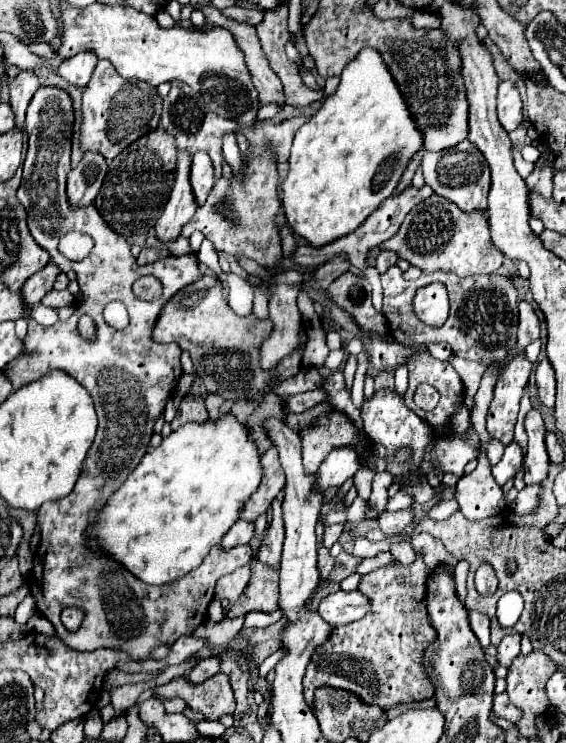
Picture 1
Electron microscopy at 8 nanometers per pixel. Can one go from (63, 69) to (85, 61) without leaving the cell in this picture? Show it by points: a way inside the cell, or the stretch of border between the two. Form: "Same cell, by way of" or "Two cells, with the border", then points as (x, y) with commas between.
Same cell, by way of (77, 69)

